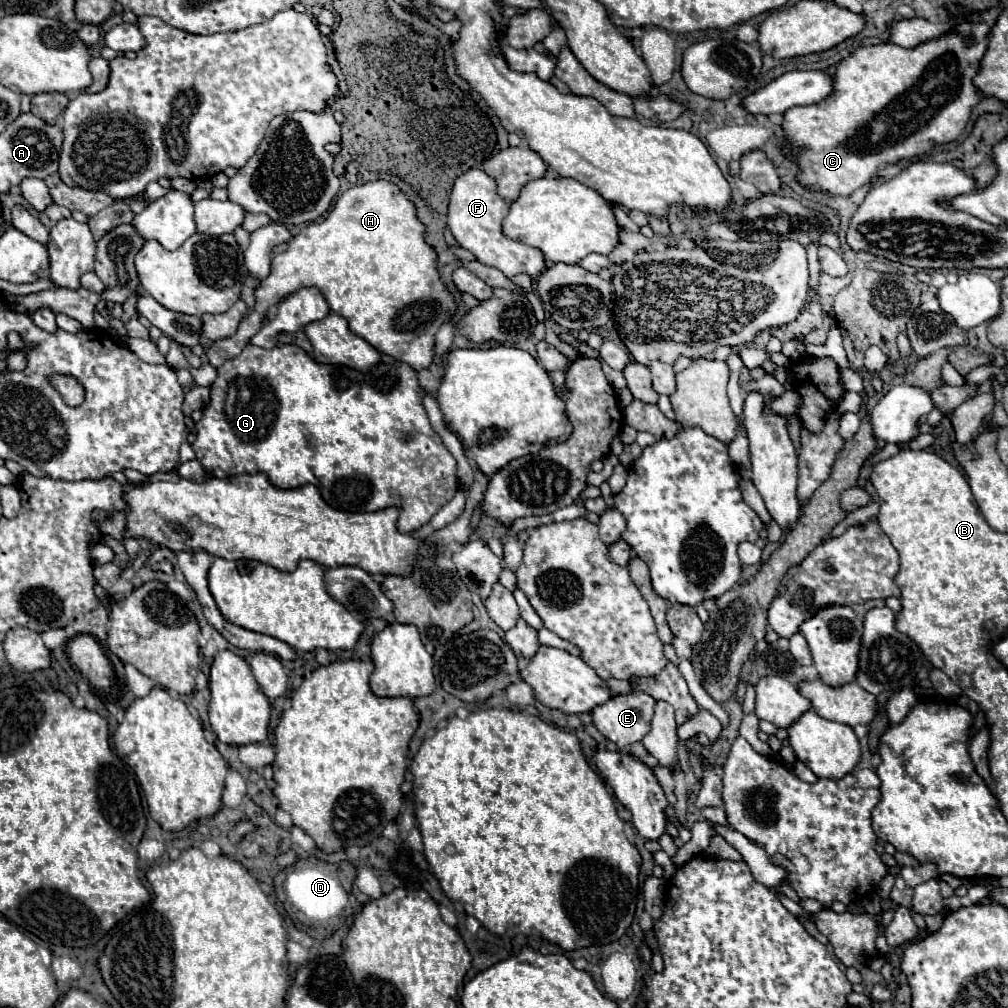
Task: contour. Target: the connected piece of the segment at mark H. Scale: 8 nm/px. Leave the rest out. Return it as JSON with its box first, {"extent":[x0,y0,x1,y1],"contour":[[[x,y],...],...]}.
{"extent":[207,179,457,371],"contour":[[[385,179],[355,185],[347,189],[327,213],[325,219],[317,223],[309,223],[301,233],[291,237],[287,251],[279,253],[271,261],[269,277],[261,279],[255,289],[255,307],[253,311],[239,323],[239,329],[233,337],[217,339],[207,351],[207,361],[213,367],[221,367],[225,361],[237,357],[249,339],[263,327],[263,321],[269,313],[269,307],[279,305],[285,297],[293,295],[305,287],[317,287],[329,309],[347,319],[349,329],[371,343],[377,351],[391,355],[393,359],[411,365],[415,371],[429,367],[433,361],[433,345],[435,345],[435,331],[443,321],[447,321],[457,305],[451,293],[439,279],[437,269],[437,255],[423,239],[423,225],[415,217],[413,203],[391,183]]]}

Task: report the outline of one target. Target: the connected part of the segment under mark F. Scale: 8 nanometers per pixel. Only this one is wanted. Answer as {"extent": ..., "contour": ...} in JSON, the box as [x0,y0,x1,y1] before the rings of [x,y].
{"extent":[447,168,545,279],"contour":[[[480,168],[469,169],[461,177],[457,177],[449,197],[449,211],[447,211],[447,227],[451,229],[457,243],[463,249],[471,251],[479,263],[499,269],[505,277],[527,273],[529,277],[535,279],[545,269],[545,259],[541,251],[537,251],[535,247],[507,239],[501,233],[501,221],[505,219],[507,213],[509,203],[497,195],[493,179],[489,179],[489,175],[485,175]]]}

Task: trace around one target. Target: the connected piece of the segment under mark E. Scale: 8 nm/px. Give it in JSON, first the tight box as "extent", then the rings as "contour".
{"extent":[591,691,655,749],"contour":[[[635,691],[625,697],[611,697],[607,703],[597,705],[591,711],[591,719],[603,737],[623,749],[647,735],[653,709],[655,699],[643,691]]]}

